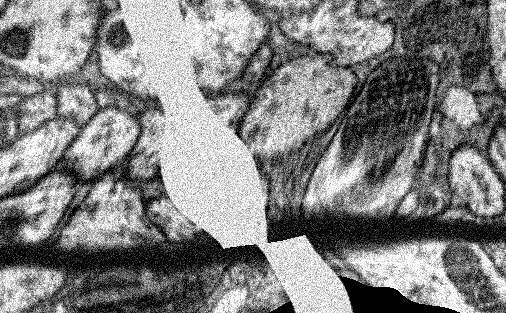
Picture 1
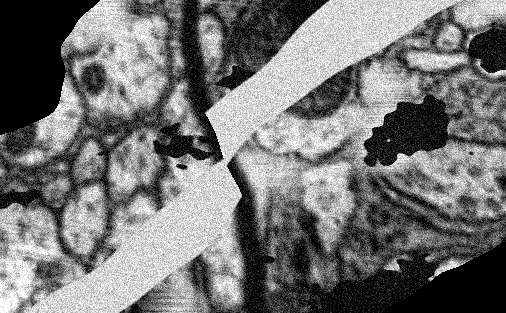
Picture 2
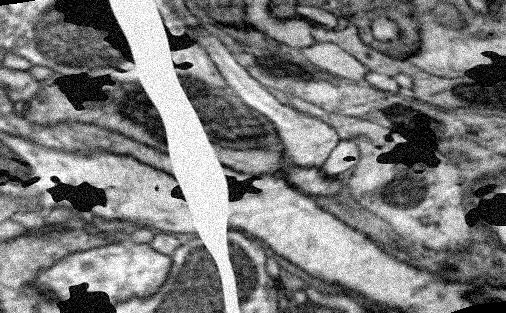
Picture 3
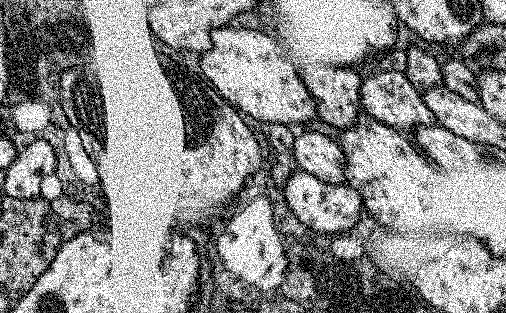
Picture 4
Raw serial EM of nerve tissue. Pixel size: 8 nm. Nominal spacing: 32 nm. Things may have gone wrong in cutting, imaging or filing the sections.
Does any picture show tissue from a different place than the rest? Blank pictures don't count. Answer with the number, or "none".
3

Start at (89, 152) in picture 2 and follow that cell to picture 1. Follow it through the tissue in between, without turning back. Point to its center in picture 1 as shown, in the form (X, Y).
(76, 102)

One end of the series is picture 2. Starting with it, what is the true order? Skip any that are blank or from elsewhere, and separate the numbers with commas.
2, 4, 1

